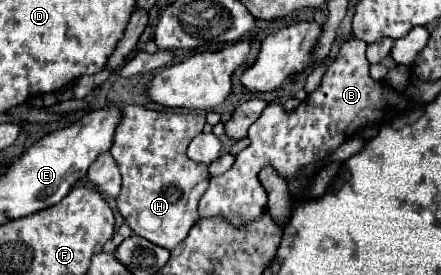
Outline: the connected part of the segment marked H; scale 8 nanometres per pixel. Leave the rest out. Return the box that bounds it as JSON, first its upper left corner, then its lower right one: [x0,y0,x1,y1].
[110,105,208,251]

